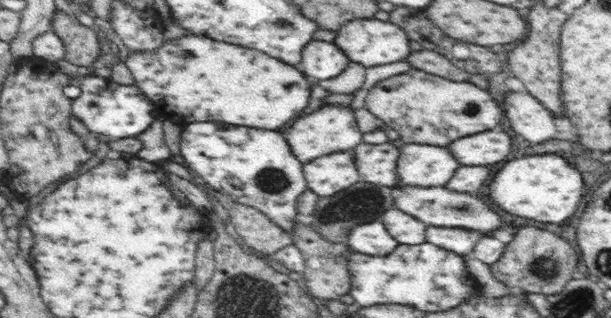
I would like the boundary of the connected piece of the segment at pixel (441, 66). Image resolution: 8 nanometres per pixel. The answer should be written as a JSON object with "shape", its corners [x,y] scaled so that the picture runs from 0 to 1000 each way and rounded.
{"shape":[[[704,157],[678,164],[663,189],[671,198],[673,214],[687,217],[741,255],[769,252],[769,239],[773,239],[771,230],[750,214],[736,189],[730,189],[727,176],[704,164]]]}

